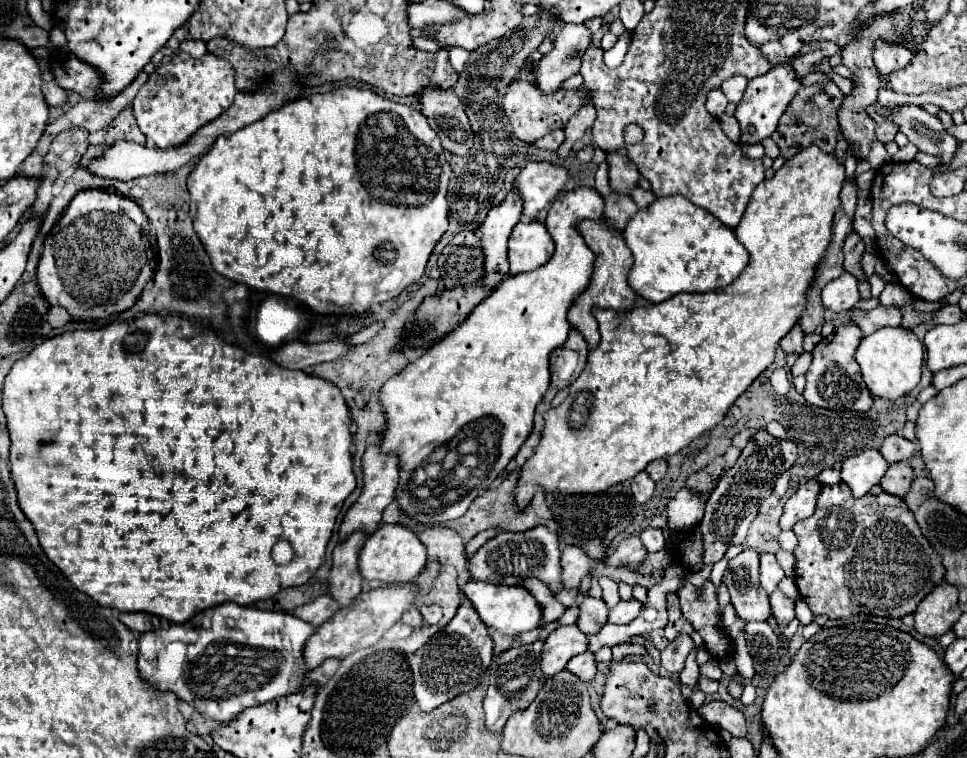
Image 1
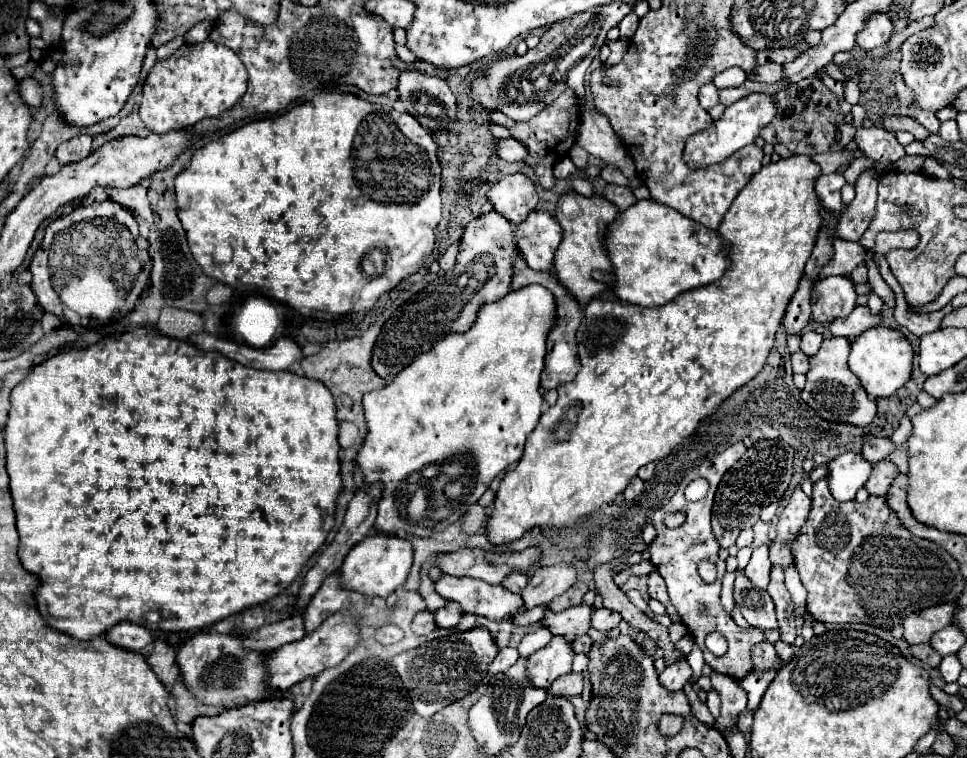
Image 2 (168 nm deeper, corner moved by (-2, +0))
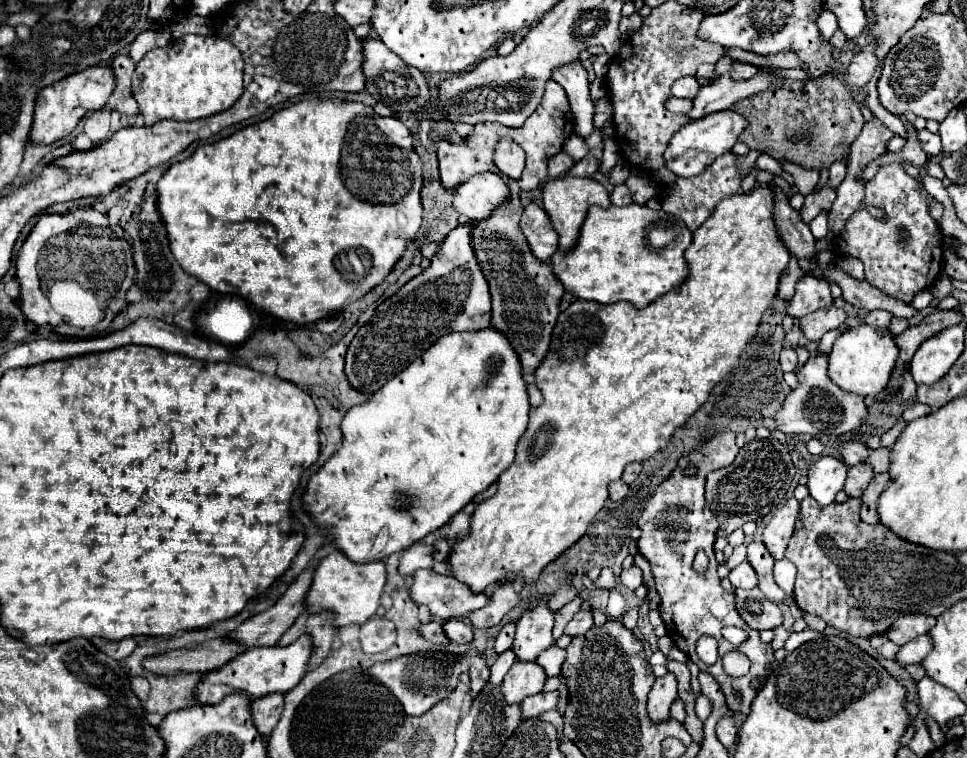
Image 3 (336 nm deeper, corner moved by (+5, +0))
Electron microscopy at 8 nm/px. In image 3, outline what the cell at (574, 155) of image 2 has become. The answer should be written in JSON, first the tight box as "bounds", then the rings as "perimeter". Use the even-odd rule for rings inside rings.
{"bounds":[547,151,575,177],"perimeter":[[[559,151],[557,155],[553,155],[553,157],[549,159],[547,173],[549,173],[549,177],[561,177],[561,175],[565,175],[565,173],[571,171],[573,163],[575,163],[575,159],[573,159],[569,153]]]}

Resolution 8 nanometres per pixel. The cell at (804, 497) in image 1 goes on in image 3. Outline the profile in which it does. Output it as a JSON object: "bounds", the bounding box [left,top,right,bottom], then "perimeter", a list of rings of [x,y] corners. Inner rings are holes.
{"bounds":[763,497,799,559],"perimeter":[[[791,497],[775,513],[775,517],[769,521],[769,525],[763,529],[763,543],[775,559],[783,559],[785,547],[793,535],[797,513],[799,513],[799,501],[795,497]]]}

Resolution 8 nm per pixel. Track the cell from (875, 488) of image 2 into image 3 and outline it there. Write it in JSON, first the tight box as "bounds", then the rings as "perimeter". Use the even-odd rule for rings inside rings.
{"bounds":[843,463,873,497],"perimeter":[[[861,463],[857,467],[849,467],[849,475],[845,479],[845,487],[843,491],[849,497],[859,497],[863,493],[863,489],[867,487],[867,483],[873,477],[873,469],[867,463]]]}

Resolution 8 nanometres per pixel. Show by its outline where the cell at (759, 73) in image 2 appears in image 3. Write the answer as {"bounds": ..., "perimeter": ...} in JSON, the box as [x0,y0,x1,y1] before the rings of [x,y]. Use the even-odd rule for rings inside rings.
{"bounds":[729,61,759,79],"perimeter":[[[735,61],[733,67],[731,67],[731,71],[729,71],[729,75],[731,75],[733,79],[751,79],[757,71],[759,71],[759,67],[755,67],[755,65],[751,65],[751,63]]]}

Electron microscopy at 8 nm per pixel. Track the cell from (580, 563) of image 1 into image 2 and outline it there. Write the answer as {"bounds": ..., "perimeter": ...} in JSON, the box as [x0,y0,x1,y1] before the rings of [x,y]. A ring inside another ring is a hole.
{"bounds":[520,563,578,607],"perimeter":[[[556,563],[552,567],[540,567],[532,575],[528,587],[520,593],[524,597],[526,607],[536,607],[550,603],[554,597],[566,593],[578,579],[576,567],[570,563]]]}

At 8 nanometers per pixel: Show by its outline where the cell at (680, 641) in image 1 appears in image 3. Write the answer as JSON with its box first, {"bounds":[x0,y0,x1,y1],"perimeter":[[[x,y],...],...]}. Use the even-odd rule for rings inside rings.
{"bounds":[647,673,677,723],"perimeter":[[[667,673],[665,677],[659,677],[649,691],[649,701],[647,701],[647,711],[649,711],[649,721],[651,723],[663,723],[669,719],[669,707],[677,699],[677,679]]]}

